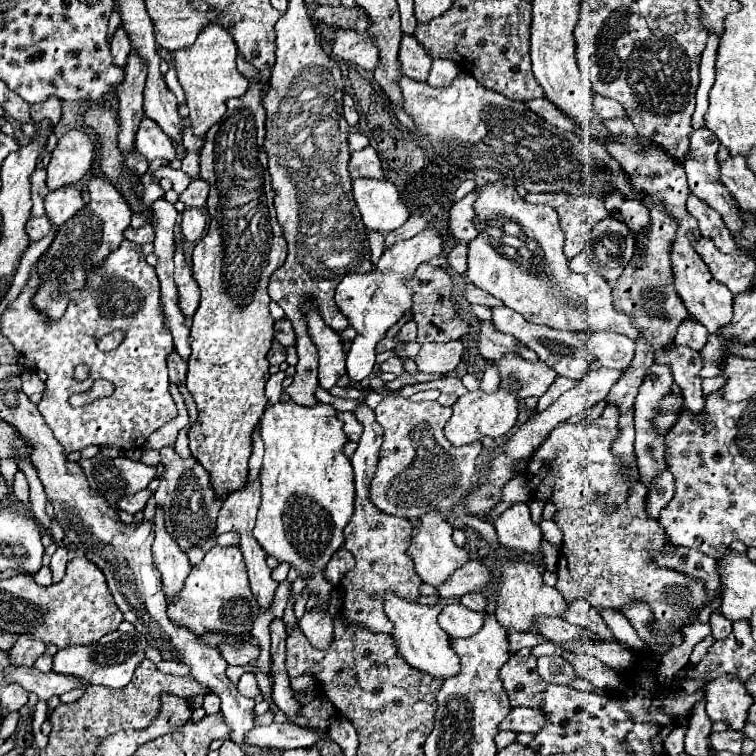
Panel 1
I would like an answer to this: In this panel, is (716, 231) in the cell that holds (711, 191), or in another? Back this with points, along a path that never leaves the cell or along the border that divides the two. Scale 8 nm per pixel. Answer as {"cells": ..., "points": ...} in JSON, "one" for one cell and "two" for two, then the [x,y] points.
{"cells":"two","points":[[690,194],[696,195],[699,199],[707,202],[708,206],[714,207],[722,215],[723,221],[730,231]]}

